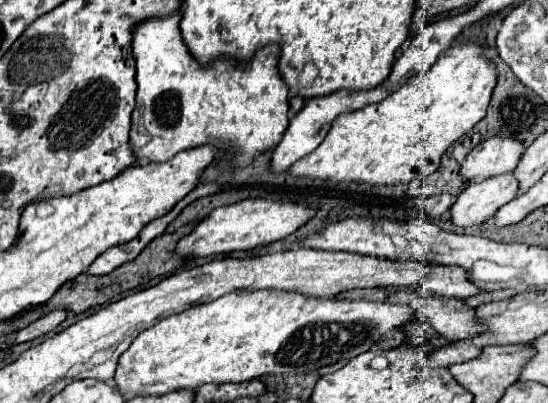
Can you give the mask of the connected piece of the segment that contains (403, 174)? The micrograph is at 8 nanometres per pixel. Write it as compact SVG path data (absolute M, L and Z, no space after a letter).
M456 42L428 72L412 76L390 98L356 112L340 114L322 144L292 164L288 174L370 186L398 186L430 176L440 166L440 158L448 146L486 116L494 84L494 64L484 56L484 48Z

